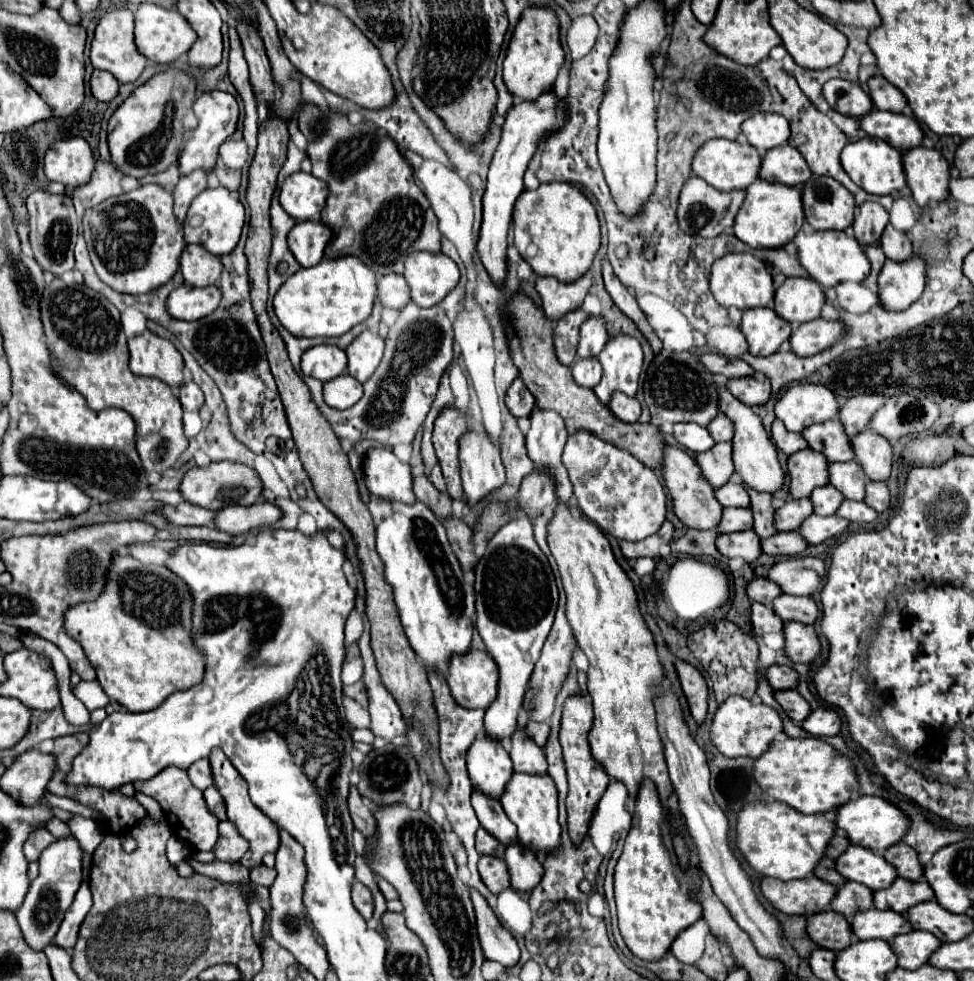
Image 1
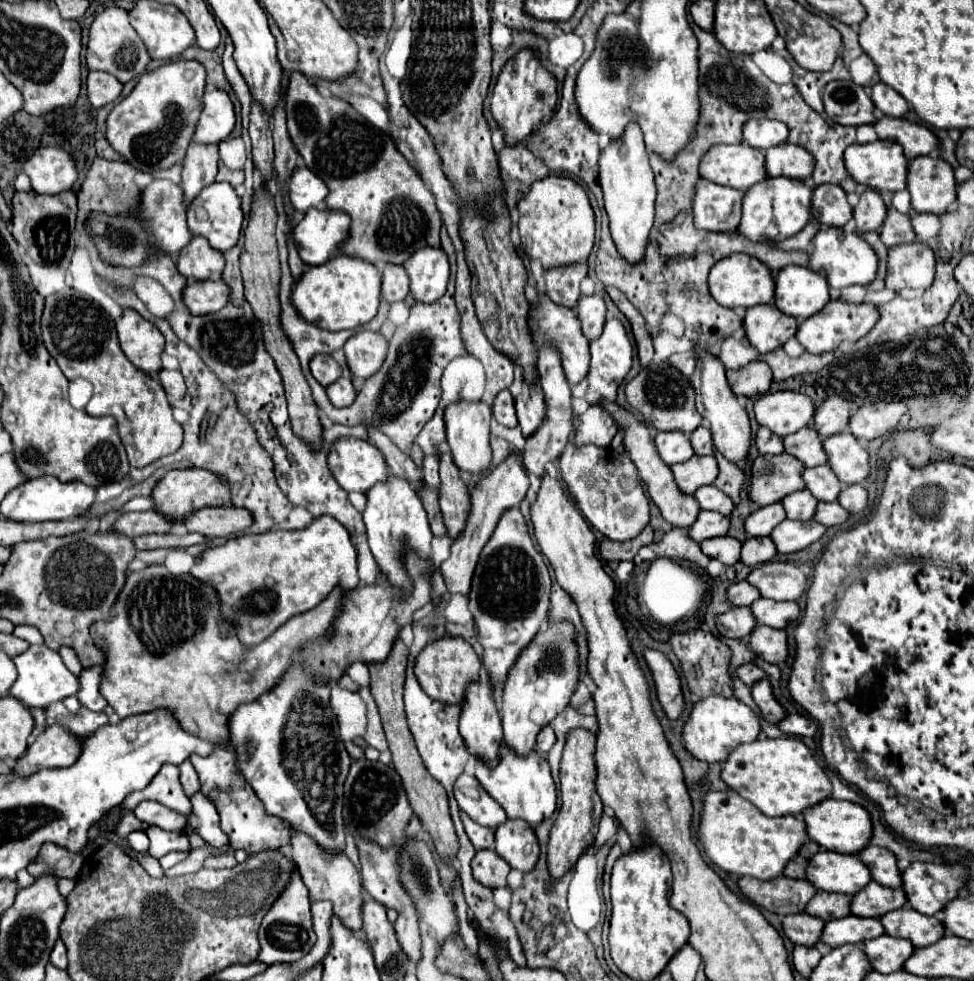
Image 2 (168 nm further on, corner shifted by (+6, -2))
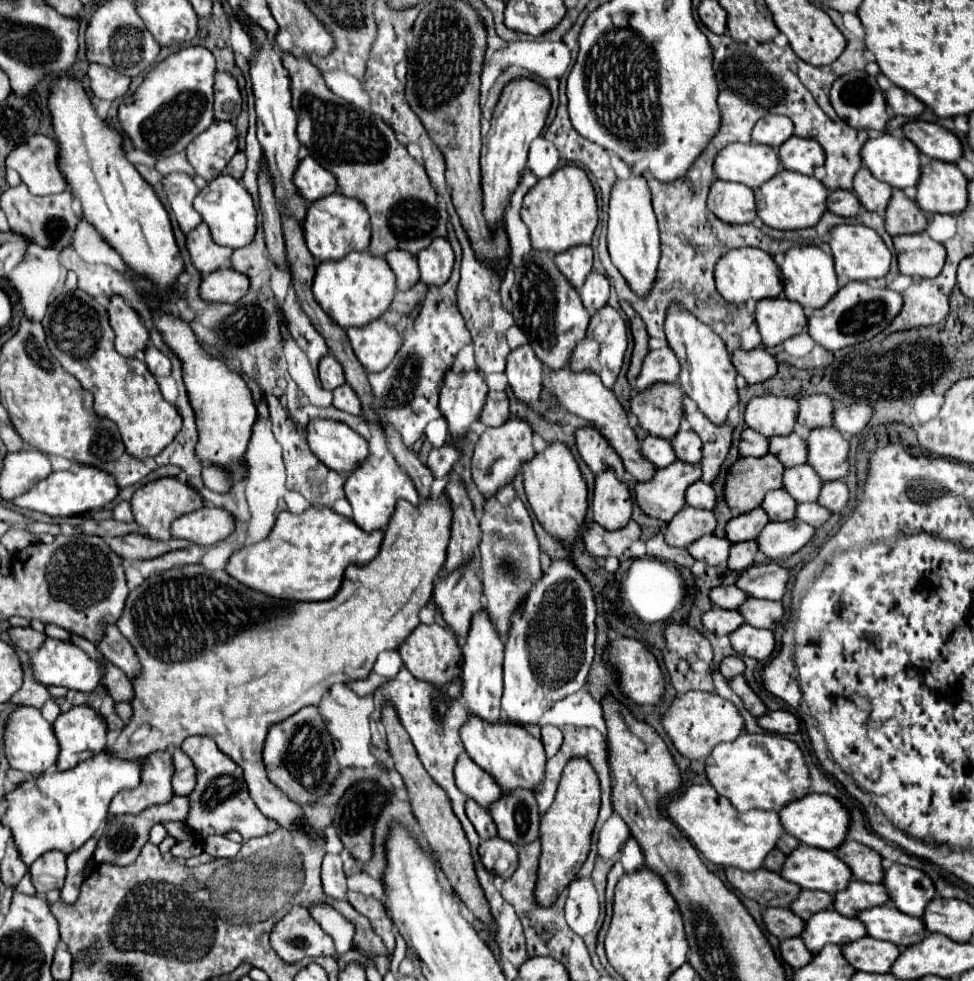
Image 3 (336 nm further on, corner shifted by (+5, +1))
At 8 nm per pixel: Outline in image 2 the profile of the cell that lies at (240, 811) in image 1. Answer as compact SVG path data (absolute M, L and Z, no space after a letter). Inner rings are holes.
M218 747L214 749L214 755L200 757L200 755L190 755L190 763L194 765L200 783L202 783L202 793L216 805L218 815L220 815L220 827L230 839L230 847L234 851L244 849L246 853L262 853L262 851L272 851L272 849L290 849L290 833L286 825L280 819L274 819L264 813L260 799L254 795L252 787L242 779L242 775L236 771L236 759L234 753Z

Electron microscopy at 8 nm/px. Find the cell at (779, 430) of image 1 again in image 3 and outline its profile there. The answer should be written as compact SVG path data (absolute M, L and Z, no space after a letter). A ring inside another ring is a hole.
M745 428L739 440L739 456L761 458L763 454L767 454L767 438L763 438L759 432L751 428Z

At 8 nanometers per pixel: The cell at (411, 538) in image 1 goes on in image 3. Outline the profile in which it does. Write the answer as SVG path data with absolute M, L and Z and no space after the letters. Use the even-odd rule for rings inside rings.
M389 452L383 458L367 456L365 460L361 460L359 466L355 468L355 472L351 472L349 478L345 480L345 496L353 508L355 524L359 524L359 528L363 528L365 532L385 528L395 510L397 500L403 498L415 506L421 502L419 494L415 492L415 486L411 484L411 478L399 468L399 464L395 462L395 458Z

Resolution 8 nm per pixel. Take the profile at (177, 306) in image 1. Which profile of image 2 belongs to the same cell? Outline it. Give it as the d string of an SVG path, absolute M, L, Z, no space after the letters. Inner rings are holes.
M194 281L182 291L182 301L192 315L208 315L226 305L228 293L224 281Z

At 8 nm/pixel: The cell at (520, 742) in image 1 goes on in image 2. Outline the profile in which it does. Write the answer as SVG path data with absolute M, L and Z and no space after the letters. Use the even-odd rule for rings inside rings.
M568 623L542 625L534 641L522 651L502 687L502 727L504 745L516 755L530 755L536 735L562 711L578 683L578 649L574 645L574 627Z

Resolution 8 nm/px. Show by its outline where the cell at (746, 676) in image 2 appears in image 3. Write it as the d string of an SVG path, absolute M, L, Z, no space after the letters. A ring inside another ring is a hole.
M729 656L729 658L723 658L719 662L719 672L729 680L731 676L737 676L737 674L743 674L745 670L745 664L741 662L741 658L737 656Z

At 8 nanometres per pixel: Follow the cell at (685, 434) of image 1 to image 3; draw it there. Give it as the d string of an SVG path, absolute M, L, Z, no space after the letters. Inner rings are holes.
M647 436L641 442L641 456L645 456L645 460L655 464L655 468L665 468L677 460L671 444L657 436Z

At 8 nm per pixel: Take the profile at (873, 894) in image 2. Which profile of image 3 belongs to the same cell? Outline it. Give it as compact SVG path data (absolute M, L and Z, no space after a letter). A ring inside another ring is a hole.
M851 880L851 884L847 884L843 892L835 894L833 910L837 910L847 918L855 918L861 910L881 906L887 900L889 898L883 884L867 884L867 882Z

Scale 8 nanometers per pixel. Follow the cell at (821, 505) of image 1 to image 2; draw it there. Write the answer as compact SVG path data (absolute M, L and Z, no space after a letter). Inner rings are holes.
M802 489L802 491L796 491L794 495L788 495L786 499L782 499L782 505L786 509L788 519L810 521L814 517L814 507L818 507L818 501L814 501L814 495L810 495L810 491Z

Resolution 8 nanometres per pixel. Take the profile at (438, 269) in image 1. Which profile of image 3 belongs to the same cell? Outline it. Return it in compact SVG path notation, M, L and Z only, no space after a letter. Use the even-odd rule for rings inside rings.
M439 238L433 240L427 248L423 248L423 252L417 254L417 260L419 260L421 280L427 286L441 286L451 276L455 254L447 238Z

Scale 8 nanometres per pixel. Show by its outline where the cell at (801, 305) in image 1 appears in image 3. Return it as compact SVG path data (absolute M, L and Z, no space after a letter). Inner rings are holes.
M793 246L793 248L789 248L785 252L781 272L783 272L783 280L785 280L785 296L789 300L801 304L803 308L811 308L811 310L823 308L823 304L827 304L835 296L835 292L839 290L831 254L823 252L819 246Z

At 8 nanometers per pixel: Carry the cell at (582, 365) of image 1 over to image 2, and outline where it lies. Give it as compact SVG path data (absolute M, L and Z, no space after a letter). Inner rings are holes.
M544 293L538 295L540 297L540 305L534 309L530 309L530 329L534 331L534 341L540 343L540 339L536 337L538 329L544 329L544 337L542 341L550 339L550 343L554 343L556 347L560 347L560 357L562 357L562 367L564 367L564 375L568 379L570 385L580 383L582 379L586 379L588 375L588 367L590 367L590 351L588 351L588 341L580 331L580 321L576 319L576 315L572 313L572 309L568 307L558 307L554 305Z

